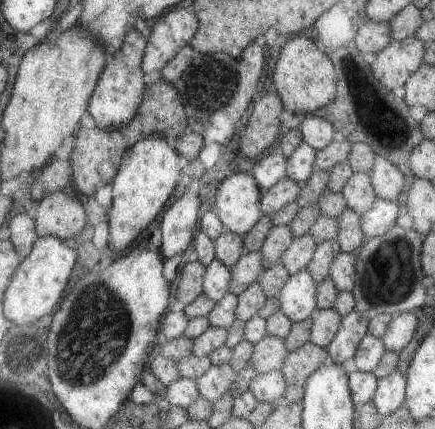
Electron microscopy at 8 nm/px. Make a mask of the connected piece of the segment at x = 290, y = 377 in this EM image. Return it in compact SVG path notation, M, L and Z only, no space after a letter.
M307 342L296 350L287 352L279 372L284 381L284 402L300 402L304 381L327 359L326 351Z

